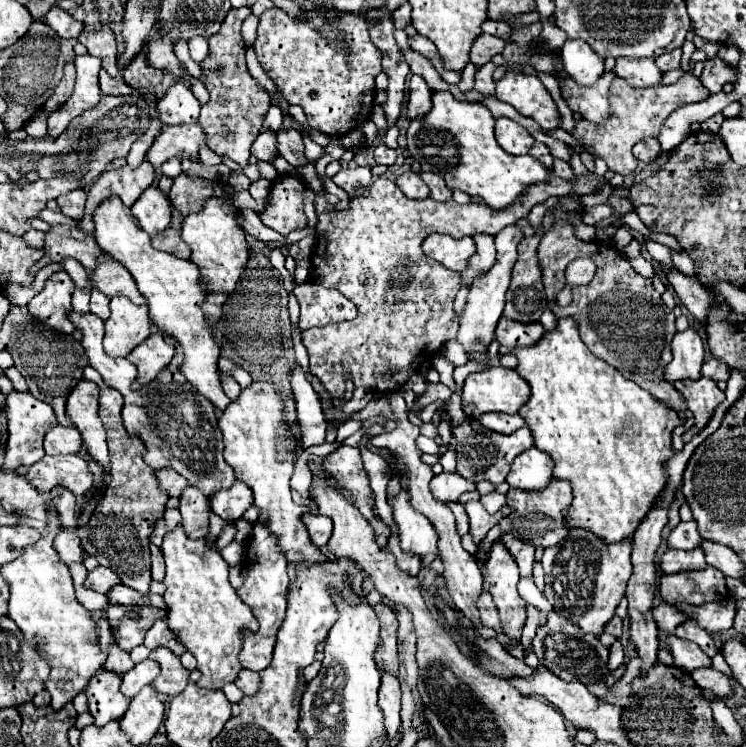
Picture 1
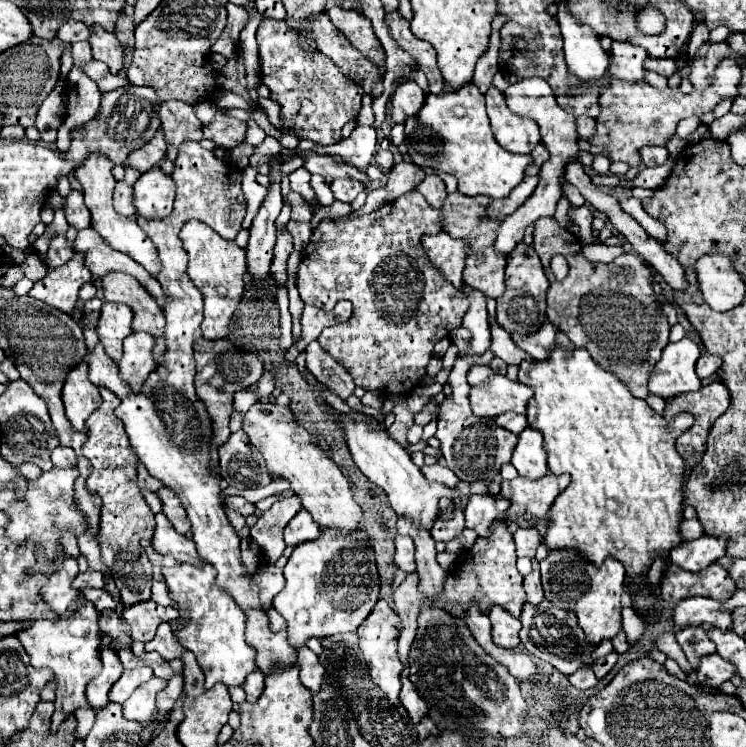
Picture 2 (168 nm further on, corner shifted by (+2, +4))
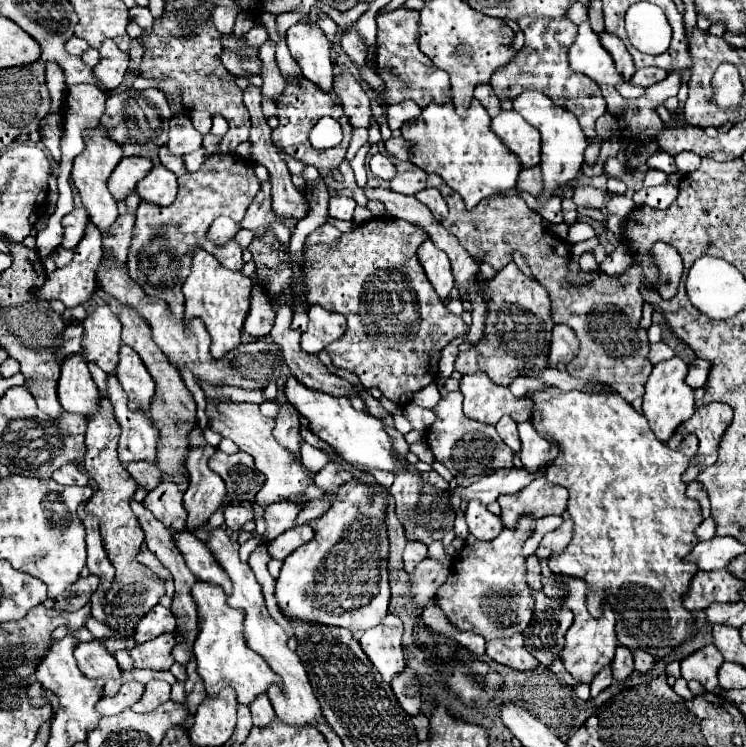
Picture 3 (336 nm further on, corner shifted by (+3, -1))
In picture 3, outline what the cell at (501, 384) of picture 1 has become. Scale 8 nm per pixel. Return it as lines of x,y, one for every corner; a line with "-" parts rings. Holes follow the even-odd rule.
486,373
464,375
460,391
464,393
464,415
468,419
488,425
496,425
504,415
510,415
518,423
530,419
532,401
514,397
508,387
492,383

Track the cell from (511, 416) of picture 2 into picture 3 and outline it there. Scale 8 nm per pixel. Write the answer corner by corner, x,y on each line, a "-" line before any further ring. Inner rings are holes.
502,417
500,421
498,421
498,425
496,425
496,429
498,429
498,435
502,437
502,441
514,451
514,453
518,453
520,451
520,439
518,439
518,423
512,419
512,417

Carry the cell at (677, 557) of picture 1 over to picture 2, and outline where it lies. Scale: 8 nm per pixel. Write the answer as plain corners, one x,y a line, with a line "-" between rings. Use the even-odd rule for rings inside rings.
701,536
697,540
683,542
681,546
671,550
671,562
681,566
683,570
689,572
699,572
707,568
709,564
717,562
717,558
725,556
725,546
727,546
729,536

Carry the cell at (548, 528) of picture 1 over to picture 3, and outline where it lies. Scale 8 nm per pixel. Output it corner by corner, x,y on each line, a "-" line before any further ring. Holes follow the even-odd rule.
538,475
522,491
518,491
514,495
500,495
498,503
502,507
502,515
500,517
502,517
504,525
508,527
508,517
516,519
518,515
526,515
530,519
540,519
540,517
546,517
546,515
562,515
564,509
566,509
566,503
568,503
568,491
564,487
560,487
560,485
548,483
546,475

